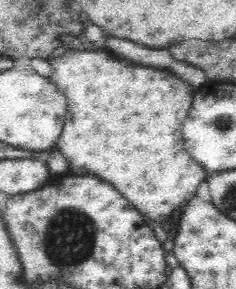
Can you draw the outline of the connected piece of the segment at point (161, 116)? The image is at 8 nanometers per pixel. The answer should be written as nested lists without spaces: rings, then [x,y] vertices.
[[[101,45],[96,51],[79,50],[76,51],[76,53],[66,53],[62,57],[56,57],[49,61],[53,67],[49,79],[68,101],[68,112],[63,123],[61,134],[57,139],[56,149],[64,154],[64,157],[70,164],[80,167],[80,169],[92,171],[92,175],[97,175],[100,178],[104,177],[104,181],[107,181],[112,184],[112,186],[116,187],[116,189],[120,190],[120,194],[128,198],[130,203],[133,206],[136,206],[136,209],[138,209],[140,213],[144,213],[152,223],[156,223],[156,225],[168,224],[170,217],[174,215],[176,209],[188,205],[188,203],[196,197],[198,187],[202,185],[202,181],[204,181],[205,178],[204,168],[199,163],[196,163],[196,161],[184,151],[182,137],[178,135],[178,129],[180,129],[180,133],[182,133],[182,121],[187,117],[189,109],[192,107],[196,90],[168,70],[159,70],[152,67],[146,69],[146,67],[136,67],[136,65],[128,65],[128,63],[122,63],[122,61],[123,60],[112,57],[112,55],[110,55],[105,48],[101,47]]]

